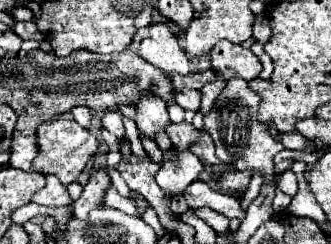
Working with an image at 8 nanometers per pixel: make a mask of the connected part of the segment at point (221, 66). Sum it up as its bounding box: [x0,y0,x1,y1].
[211,39,263,81]

